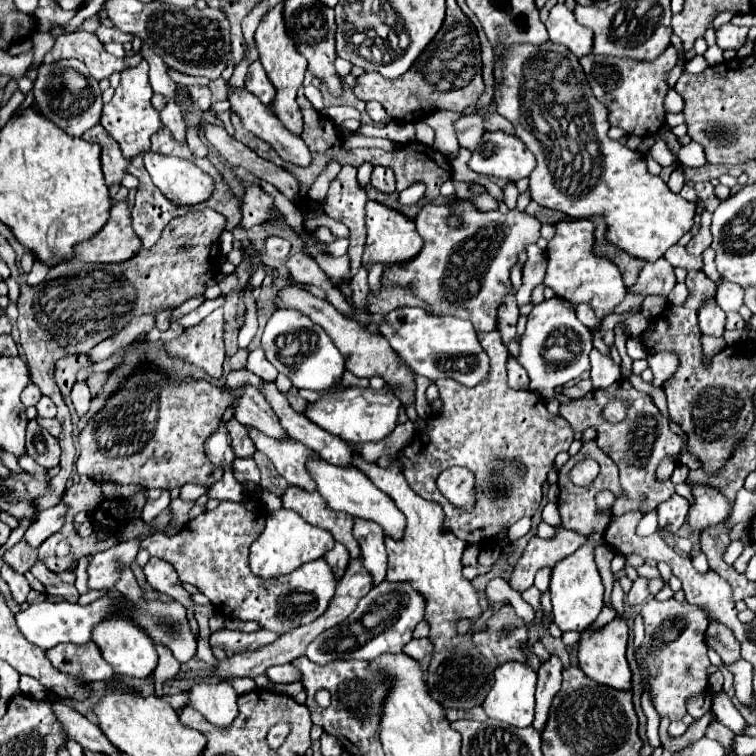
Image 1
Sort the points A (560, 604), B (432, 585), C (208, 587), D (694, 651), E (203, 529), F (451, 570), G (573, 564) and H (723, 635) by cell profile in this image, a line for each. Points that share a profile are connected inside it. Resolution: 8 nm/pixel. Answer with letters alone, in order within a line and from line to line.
A G
B F
C E
D
H

